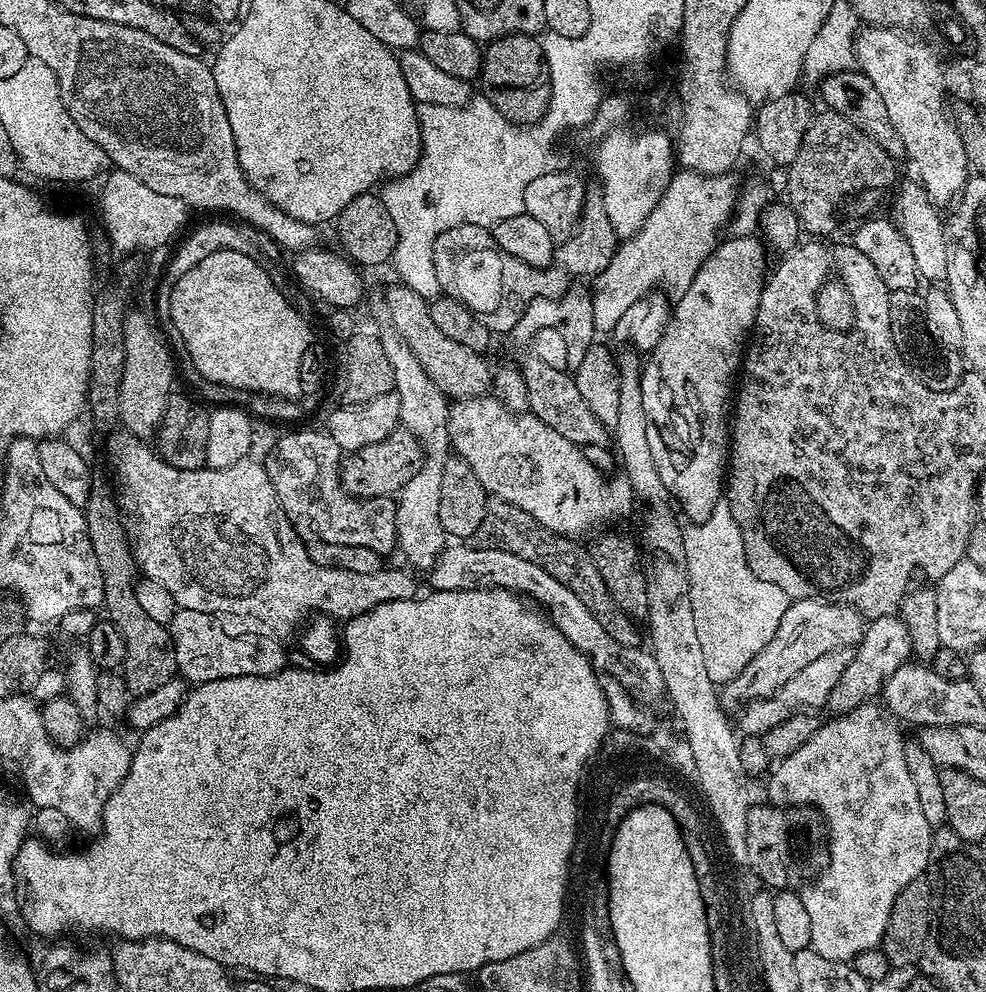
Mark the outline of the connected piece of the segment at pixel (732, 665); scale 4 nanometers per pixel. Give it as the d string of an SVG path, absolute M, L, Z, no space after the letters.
M727 502L717 504L710 518L683 529L683 567L687 573L687 603L691 605L703 657L714 682L732 680L774 638L790 597L774 582L762 582L750 570L744 553L742 530L734 522Z

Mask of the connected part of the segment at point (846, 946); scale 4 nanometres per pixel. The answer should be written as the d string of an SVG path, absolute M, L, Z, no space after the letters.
M865 702L856 708L851 708L849 712L836 714L831 718L833 720L829 724L821 723L805 744L784 757L771 769L773 772L772 777L768 780L767 799L777 806L811 806L818 809L823 816L824 822L828 826L828 862L824 871L802 892L806 902L806 911L810 917L811 947L815 948L818 954L822 954L822 958L851 962L858 954L862 954L862 950L870 950L883 941L886 922L890 918L890 910L894 906L894 898L898 898L900 891L912 880L919 880L925 875L934 828L933 825L926 822L926 818L922 815L922 806L918 803L918 786L914 786L914 781L910 779L910 769L906 767L906 754L904 753L906 737L900 733L901 725L896 717L879 703Z

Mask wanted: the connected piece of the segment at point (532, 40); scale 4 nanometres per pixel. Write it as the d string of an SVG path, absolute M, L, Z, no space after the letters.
M503 36L500 40L493 40L483 49L480 61L480 74L478 84L481 84L488 92L502 94L504 96L526 96L536 98L540 106L521 106L518 102L504 102L497 99L496 108L510 123L517 126L539 124L540 119L548 112L547 103L550 99L550 64L546 59L546 48L539 44L536 36Z

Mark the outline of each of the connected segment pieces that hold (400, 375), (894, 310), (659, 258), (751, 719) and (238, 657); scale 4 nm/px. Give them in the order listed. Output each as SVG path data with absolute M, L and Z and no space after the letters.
M385 330L385 332L379 333L379 337L382 342L382 350L386 350L386 358L390 358L390 370L394 370L394 391L398 394L400 424L410 434L414 434L414 438L418 438L424 451L424 461L418 474L414 474L414 478L410 478L410 482L406 482L406 486L400 491L398 499L395 501L397 504L394 519L396 521L398 552L399 555L404 555L413 564L413 566L411 565L413 569L424 568L423 570L428 570L435 564L446 547L446 533L442 526L442 518L438 518L438 502L442 502L442 470L450 455L451 440L450 434L447 432L450 400L449 397L445 396L443 390L433 382L430 374L426 374L426 370L422 370L422 362L418 362L418 358L414 358L410 346L406 346L406 342L398 333Z
M915 291L892 292L890 302L890 330L900 351L900 358L912 369L912 373L924 385L935 392L954 390L966 374L966 364L955 351L945 348L928 332L928 325L921 313L924 311L924 297Z
M680 170L673 175L670 186L660 199L660 207L646 218L642 230L635 236L625 239L610 258L610 262L594 277L591 285L593 302L593 326L597 333L611 333L622 314L630 309L634 303L659 286L669 301L675 302L690 290L690 282L694 282L694 274L698 274L701 266L708 261L708 256L716 249L721 239L720 231L729 227L730 217L737 207L738 181L735 175L702 176L689 175L687 171Z
M852 646L830 650L830 654L822 654L822 658L817 658L803 670L798 670L798 674L794 674L794 678L790 678L790 682L786 682L786 686L779 688L773 696L749 699L749 704L745 706L744 713L740 716L740 724L738 720L739 731L745 737L761 736L762 733L778 726L783 720L788 720L791 716L803 713L805 710L812 710L808 708L823 709L846 666L850 666L855 653L856 648Z
M176 608L170 631L179 675L193 685L235 676L273 676L286 667L286 652L279 639L263 626L234 636L222 626L217 613Z

